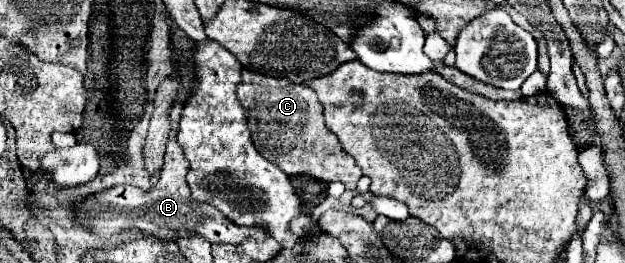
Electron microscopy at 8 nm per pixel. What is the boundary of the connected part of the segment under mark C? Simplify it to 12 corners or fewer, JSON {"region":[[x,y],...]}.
{"region":[[243,69],[255,149],[287,175],[363,173],[309,87]]}

